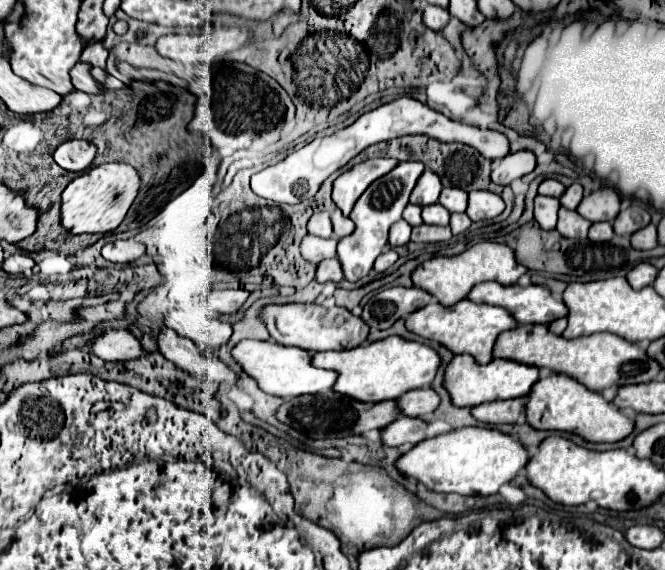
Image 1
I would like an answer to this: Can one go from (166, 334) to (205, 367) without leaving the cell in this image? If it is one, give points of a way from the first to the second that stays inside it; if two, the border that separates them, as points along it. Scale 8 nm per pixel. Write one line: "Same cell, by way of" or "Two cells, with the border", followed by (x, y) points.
Same cell, by way of (181, 351)

